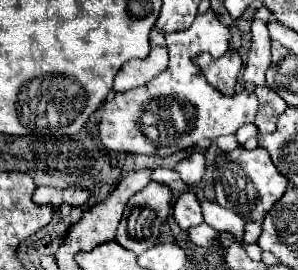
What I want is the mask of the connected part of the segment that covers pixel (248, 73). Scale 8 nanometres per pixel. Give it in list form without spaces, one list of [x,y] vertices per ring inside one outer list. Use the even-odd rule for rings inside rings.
[[[253,20],[251,36],[253,36],[251,50],[247,56],[243,80],[259,86],[259,84],[265,84],[265,70],[267,70],[267,66],[271,66],[271,38],[267,32],[267,22]]]

